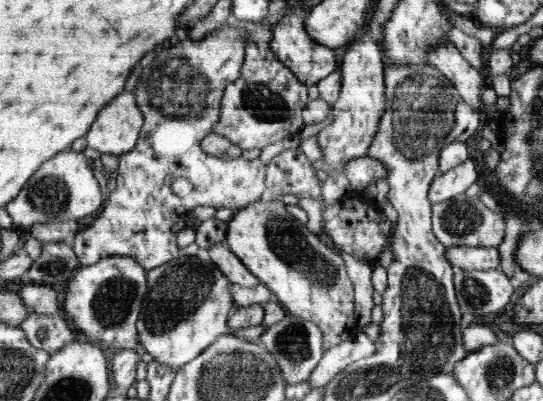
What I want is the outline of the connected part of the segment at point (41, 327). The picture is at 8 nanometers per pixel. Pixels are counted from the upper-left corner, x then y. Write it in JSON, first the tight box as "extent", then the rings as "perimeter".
{"extent":[19,313,76,355],"perimeter":[[[30,313],[19,327],[26,332],[32,346],[42,348],[50,355],[76,338],[71,322],[58,313]]]}

